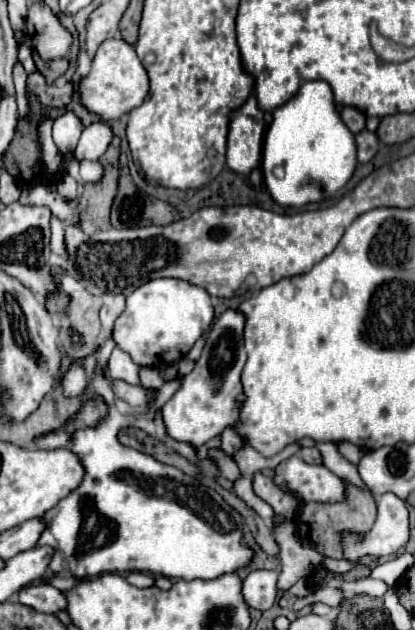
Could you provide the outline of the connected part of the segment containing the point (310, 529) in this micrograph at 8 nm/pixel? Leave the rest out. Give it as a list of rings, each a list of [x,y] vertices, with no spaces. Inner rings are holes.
[[[344,480],[344,484],[346,484],[346,496],[338,504],[304,504],[302,508],[298,508],[298,512],[294,516],[294,524],[296,524],[302,540],[308,542],[308,546],[314,548],[316,552],[320,552],[322,556],[338,558],[338,560],[342,558],[340,532],[350,530],[350,532],[364,534],[372,528],[372,524],[376,520],[374,496],[364,488],[350,484],[348,480]]]

